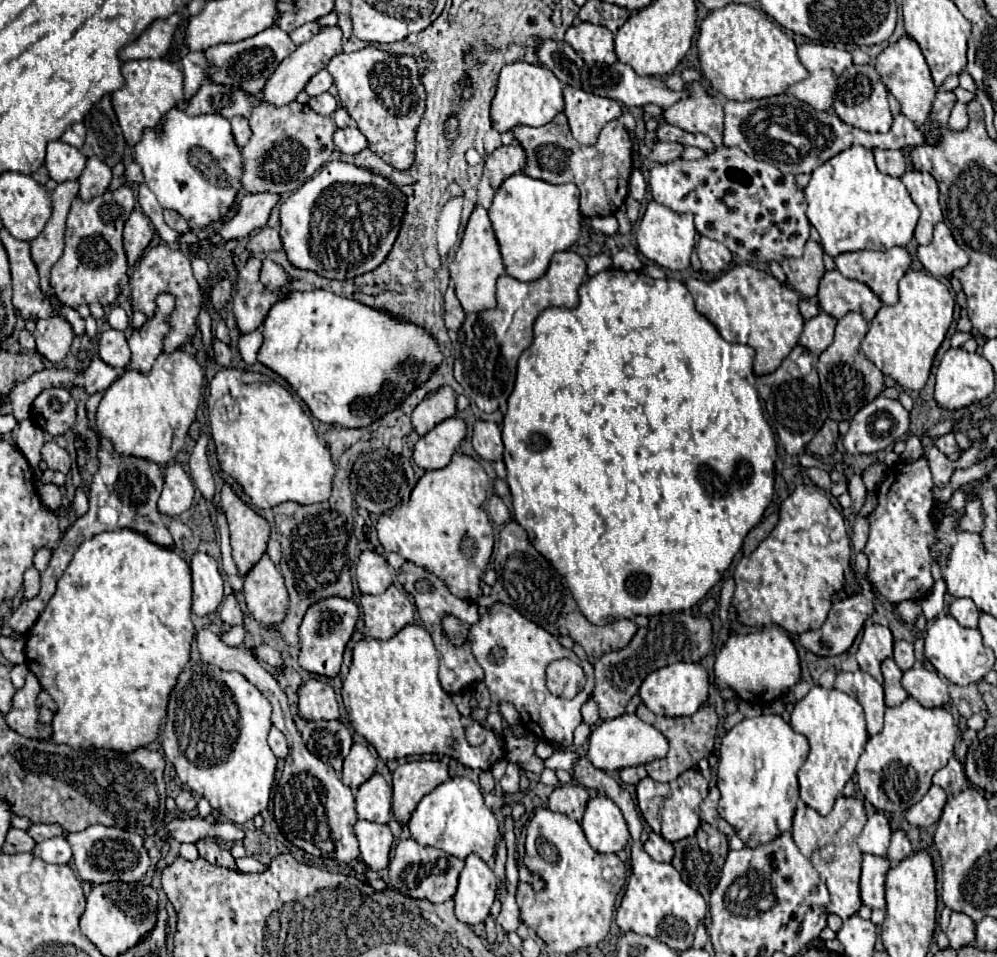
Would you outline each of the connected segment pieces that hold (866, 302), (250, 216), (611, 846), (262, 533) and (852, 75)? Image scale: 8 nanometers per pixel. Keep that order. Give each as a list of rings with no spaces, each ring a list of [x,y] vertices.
[[[837,269],[825,271],[819,283],[817,301],[819,307],[835,319],[841,319],[849,311],[855,311],[871,321],[881,309],[879,297],[867,285],[843,277]]]
[[[249,193],[239,203],[239,211],[233,219],[225,221],[219,229],[223,239],[243,239],[249,237],[255,229],[265,227],[271,209],[281,197],[277,193]]]
[[[593,795],[583,815],[583,831],[599,853],[619,853],[629,841],[629,829],[621,809],[605,795]]]
[[[227,483],[221,489],[219,505],[227,515],[227,523],[231,531],[233,561],[239,573],[245,575],[267,549],[269,523],[261,515],[257,515],[249,505],[245,505]]]
[[[851,65],[849,69],[845,69],[841,73],[841,77],[837,81],[837,93],[835,93],[833,107],[843,123],[857,127],[861,131],[887,133],[893,125],[893,115],[891,115],[889,103],[887,103],[887,89],[873,65]]]

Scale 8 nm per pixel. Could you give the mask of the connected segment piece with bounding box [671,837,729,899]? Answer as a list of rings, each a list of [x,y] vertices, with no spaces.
[[[687,837],[677,841],[675,845],[675,857],[673,857],[673,867],[681,873],[681,879],[695,887],[697,891],[703,893],[705,899],[709,899],[709,891],[717,885],[721,867],[727,857],[727,841],[719,851],[703,853],[695,837]]]

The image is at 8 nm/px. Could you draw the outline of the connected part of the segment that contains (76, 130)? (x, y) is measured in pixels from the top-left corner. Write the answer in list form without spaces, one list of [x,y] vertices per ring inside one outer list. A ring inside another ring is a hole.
[[[73,123],[61,137],[61,141],[73,145],[73,147],[81,147],[85,141],[85,125],[83,123]]]

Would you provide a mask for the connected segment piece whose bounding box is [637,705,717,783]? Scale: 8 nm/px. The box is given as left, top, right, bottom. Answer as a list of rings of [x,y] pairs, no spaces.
[[[645,705],[637,707],[637,717],[643,719],[645,723],[653,725],[655,729],[659,729],[659,733],[663,733],[663,737],[669,741],[669,753],[663,759],[663,763],[647,763],[645,771],[651,779],[655,781],[673,781],[677,779],[683,771],[691,769],[697,765],[699,759],[709,757],[713,751],[713,743],[715,743],[715,731],[717,731],[717,713],[711,705],[703,705],[699,707],[697,713],[693,713],[691,717],[663,717],[663,715],[655,715],[651,713]]]

